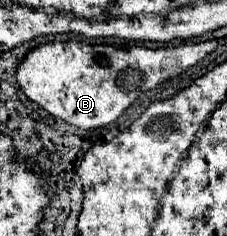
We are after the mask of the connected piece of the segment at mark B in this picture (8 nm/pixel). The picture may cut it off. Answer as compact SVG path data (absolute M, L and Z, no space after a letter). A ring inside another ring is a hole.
M82 41L44 43L34 47L16 69L16 81L24 95L78 129L98 129L114 123L142 91L180 75L178 67L192 67L208 53L206 43L186 43L180 47L112 47L86 45Z

